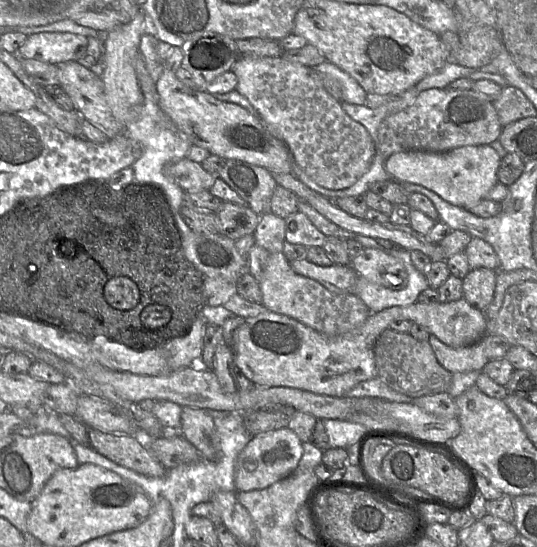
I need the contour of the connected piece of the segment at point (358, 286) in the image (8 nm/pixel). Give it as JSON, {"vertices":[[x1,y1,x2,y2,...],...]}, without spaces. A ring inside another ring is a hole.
{"vertices":[[356,235,355,240,364,248,386,250,404,264,408,275,407,284,403,289,392,290,359,277,355,284,355,293,370,309,371,313,378,313,394,306,408,306,417,302,421,292,429,287,425,275,419,272,411,262,410,251,402,248,385,249,374,238]]}

